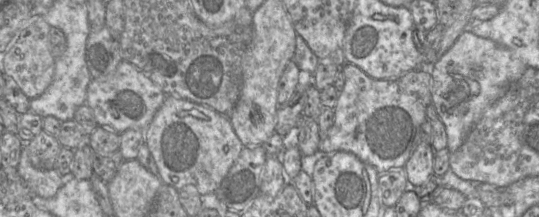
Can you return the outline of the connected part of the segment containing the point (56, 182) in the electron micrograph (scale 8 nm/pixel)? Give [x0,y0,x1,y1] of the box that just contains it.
[17,144,64,199]

